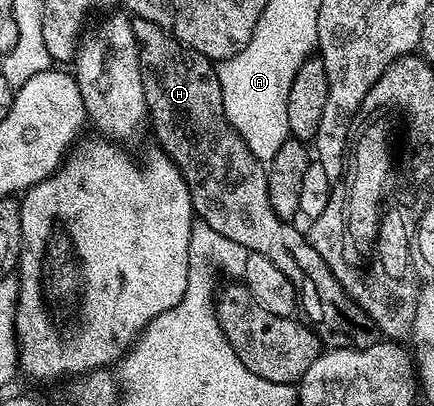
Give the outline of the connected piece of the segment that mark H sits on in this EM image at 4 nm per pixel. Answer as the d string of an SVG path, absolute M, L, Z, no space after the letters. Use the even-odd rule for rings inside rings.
M132 17L131 28L133 30L133 36L139 45L139 67L141 68L141 80L143 81L143 87L145 88L145 100L147 101L147 108L149 111L149 124L151 122L152 126L155 128L155 136L160 142L158 142L158 145L161 147L163 153L168 154L169 157L175 161L175 165L178 166L181 173L183 173L183 179L185 180L185 184L189 190L189 196L191 197L192 211L194 211L202 221L209 223L215 232L221 232L221 236L225 236L229 240L241 244L250 253L260 254L269 260L273 260L273 264L277 264L277 268L281 268L281 272L285 272L285 276L289 276L289 280L295 289L295 295L299 298L298 309L301 311L301 314L303 310L304 315L302 314L302 317L306 319L311 329L318 334L320 343L322 343L324 347L338 348L340 350L360 350L361 348L372 346L374 342L380 341L380 331L376 329L374 325L369 324L367 314L361 309L358 301L356 301L352 295L351 298L347 295L346 288L339 283L340 279L332 274L329 264L325 264L325 260L321 260L321 252L317 252L317 248L313 248L307 242L306 233L304 233L302 229L298 230L297 227L291 226L295 224L279 218L277 212L273 212L273 208L269 204L266 165L260 162L258 158L255 158L253 152L249 152L249 148L245 142L241 140L239 133L228 124L227 117L223 114L223 97L221 96L221 84L219 83L219 71L216 63L205 55L198 54L196 50L189 49L188 46L177 41L172 34L166 34L162 28L149 20Z

